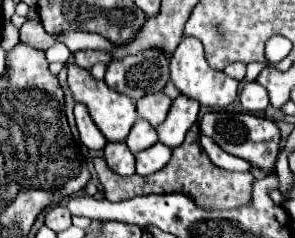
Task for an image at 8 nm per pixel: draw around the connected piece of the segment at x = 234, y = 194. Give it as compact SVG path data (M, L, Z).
M194 124L188 134L184 144L180 144L178 148L174 148L170 162L156 174L150 176L118 176L116 172L112 172L106 166L106 160L102 156L94 158L94 168L98 172L98 178L104 186L104 198L106 200L126 200L126 198L134 198L138 194L166 194L166 192L184 192L190 194L196 200L197 206L204 209L221 209L227 210L236 208L240 204L248 204L250 202L250 194L252 194L252 182L254 176L250 172L228 172L222 168L216 168L208 156L202 152L200 148L200 138L198 138L198 124Z

